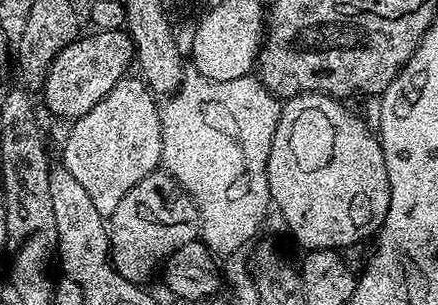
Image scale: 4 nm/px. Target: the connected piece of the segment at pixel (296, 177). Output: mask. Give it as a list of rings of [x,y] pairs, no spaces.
[[[322,96],[318,102],[318,126],[290,126],[279,128],[276,136],[272,140],[272,152],[268,156],[268,188],[270,189],[270,200],[273,209],[282,213],[282,218],[286,221],[286,226],[290,229],[290,234],[303,246],[303,251],[313,252],[316,250],[337,250],[345,251],[345,246],[354,246],[357,242],[362,242],[365,238],[373,239],[377,235],[378,229],[384,224],[388,216],[388,204],[390,203],[390,185],[388,184],[388,168],[384,164],[384,152],[382,144],[378,140],[378,135],[373,129],[366,127],[366,122],[362,118],[357,118],[349,110],[345,101]]]

